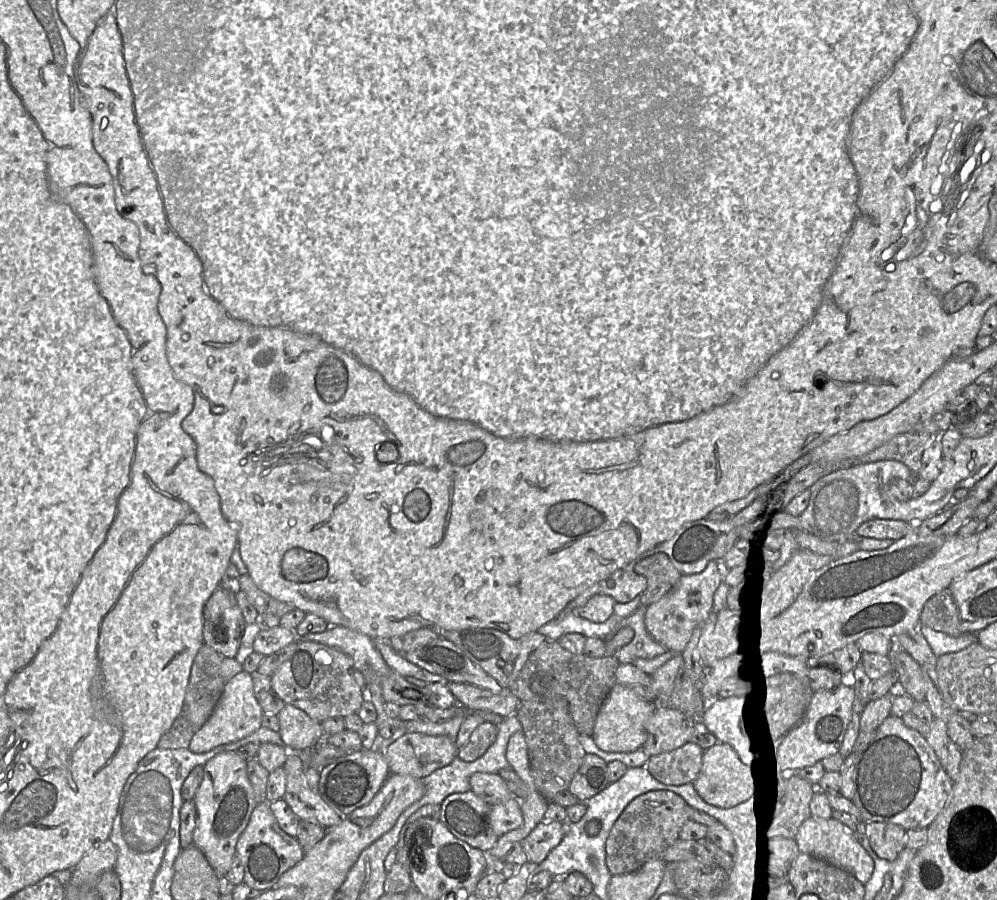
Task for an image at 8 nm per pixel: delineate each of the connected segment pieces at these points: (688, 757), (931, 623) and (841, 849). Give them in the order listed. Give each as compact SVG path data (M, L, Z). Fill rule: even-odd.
M693 742L666 753L650 756L645 764L647 771L666 785L693 783L702 763L703 750Z
M948 588L929 598L923 606L920 622L936 631L953 637L961 636L961 622L957 605Z
M811 816L800 826L797 843L802 853L825 860L853 874L863 884L867 883L874 870L874 861L861 846L853 832L834 818L822 819Z

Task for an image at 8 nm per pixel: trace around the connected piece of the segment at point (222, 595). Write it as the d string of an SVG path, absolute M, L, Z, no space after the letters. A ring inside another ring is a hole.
M219 585L203 608L203 644L230 658L236 656L247 624L235 594Z

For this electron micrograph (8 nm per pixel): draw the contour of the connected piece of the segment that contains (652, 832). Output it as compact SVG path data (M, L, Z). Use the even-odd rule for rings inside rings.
M649 791L635 797L612 825L605 842L605 864L612 876L639 869L644 863L659 859L677 839L684 823L689 821L687 803L676 793Z

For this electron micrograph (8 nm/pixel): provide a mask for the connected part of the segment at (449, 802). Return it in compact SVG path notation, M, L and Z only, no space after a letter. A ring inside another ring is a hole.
M472 791L453 793L441 802L439 821L457 839L487 853L498 839L490 826L489 809Z

